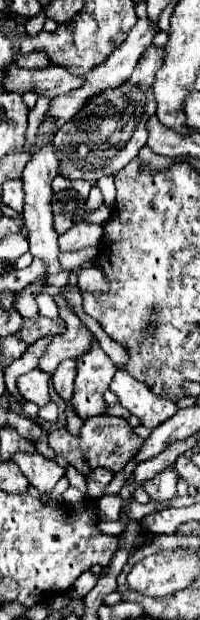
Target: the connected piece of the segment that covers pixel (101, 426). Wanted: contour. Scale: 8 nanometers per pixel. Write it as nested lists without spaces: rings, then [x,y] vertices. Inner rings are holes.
[[[97,416],[91,420],[85,420],[81,434],[79,436],[71,436],[67,432],[67,428],[61,430],[53,430],[49,434],[49,446],[55,450],[55,454],[63,456],[71,466],[75,466],[81,474],[87,474],[91,468],[109,468],[113,472],[119,472],[125,468],[125,464],[135,456],[135,452],[139,450],[139,444],[143,444],[143,438],[135,436],[131,432],[131,426],[121,420],[121,418],[113,418],[113,416]]]

